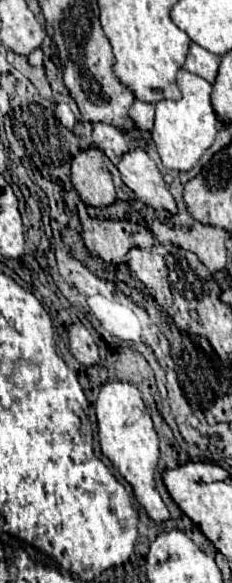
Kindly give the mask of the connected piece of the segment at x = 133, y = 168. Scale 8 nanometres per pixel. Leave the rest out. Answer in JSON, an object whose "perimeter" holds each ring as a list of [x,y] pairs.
{"perimeter":[[[133,149],[117,165],[123,183],[149,207],[153,209],[165,209],[171,215],[177,213],[175,199],[167,189],[167,183],[163,181],[155,161],[143,151]]]}

